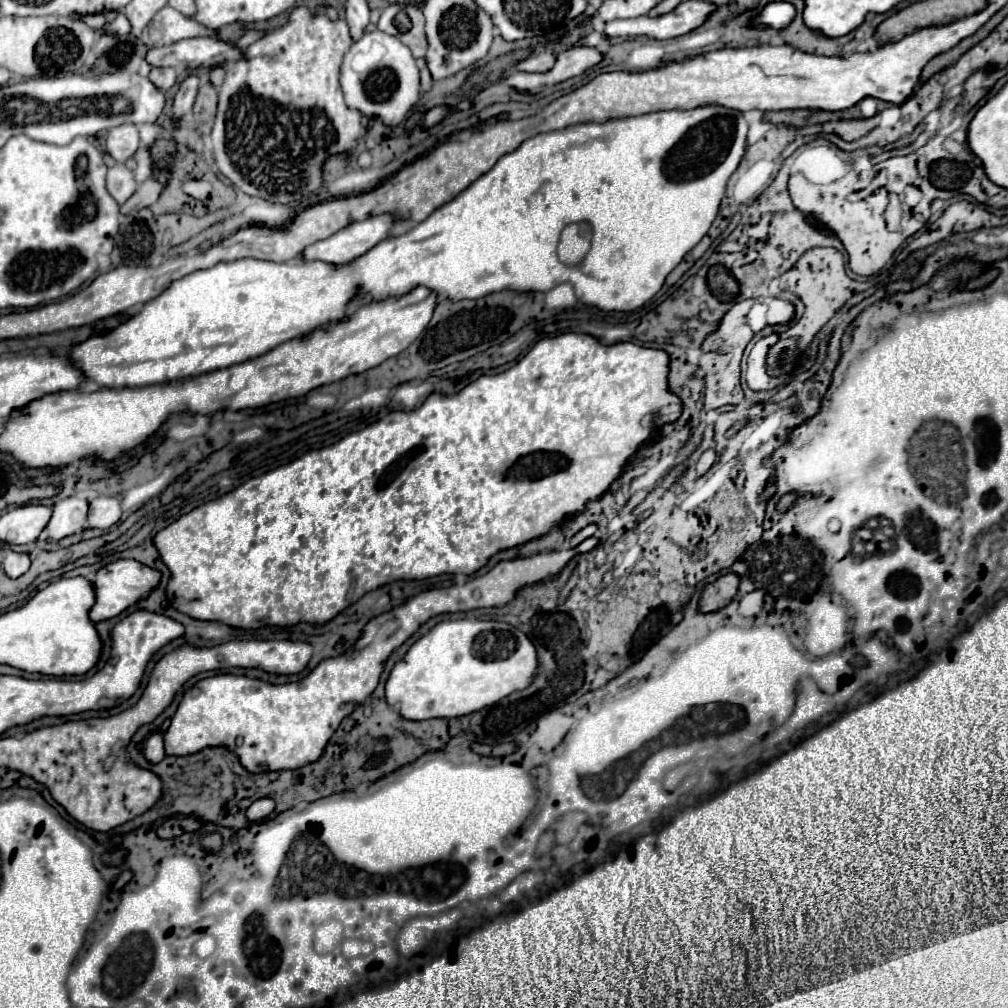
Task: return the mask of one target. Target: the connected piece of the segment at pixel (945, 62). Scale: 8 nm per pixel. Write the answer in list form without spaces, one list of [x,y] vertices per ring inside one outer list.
[[[980,29],[980,31],[976,31],[974,35],[970,35],[970,37],[962,39],[962,43],[958,43],[956,47],[952,47],[952,49],[948,49],[948,51],[944,51],[944,53],[936,55],[934,59],[930,59],[930,63],[924,67],[924,73],[922,73],[922,79],[920,79],[920,81],[924,83],[924,81],[926,81],[926,79],[930,79],[934,73],[938,73],[938,71],[942,71],[942,69],[950,67],[952,63],[956,63],[956,61],[960,59],[960,55],[964,55],[970,47],[974,47],[978,41],[982,41],[988,33],[990,33],[990,31]]]

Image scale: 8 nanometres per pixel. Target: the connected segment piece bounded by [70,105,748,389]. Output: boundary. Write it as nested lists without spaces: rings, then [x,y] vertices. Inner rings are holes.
[[[702,105],[696,109],[680,111],[680,109],[668,109],[668,111],[654,111],[638,117],[622,117],[622,119],[610,119],[604,123],[580,123],[566,127],[562,131],[552,131],[544,135],[536,135],[534,139],[528,139],[522,143],[516,151],[504,155],[486,175],[476,179],[466,191],[462,191],[456,199],[450,203],[442,205],[438,211],[434,211],[428,219],[422,223],[414,225],[410,231],[386,239],[386,243],[378,243],[378,247],[370,249],[366,255],[350,263],[350,267],[330,267],[328,263],[314,261],[314,263],[270,263],[270,261],[258,261],[258,259],[238,259],[238,261],[222,261],[216,263],[210,269],[194,271],[186,275],[186,279],[180,279],[178,283],[172,283],[162,295],[156,299],[148,301],[140,313],[136,313],[132,319],[116,327],[114,331],[102,335],[102,337],[90,337],[86,343],[80,343],[78,347],[72,349],[70,357],[84,371],[84,375],[100,385],[106,387],[146,387],[146,385],[160,385],[160,383],[170,383],[182,377],[194,377],[202,373],[210,373],[214,369],[226,369],[238,363],[244,363],[248,359],[256,359],[258,355],[264,355],[266,351],[274,349],[280,343],[286,343],[298,335],[308,335],[314,331],[314,327],[320,327],[322,323],[328,323],[330,319],[342,319],[346,313],[346,305],[350,299],[362,299],[366,295],[372,295],[374,299],[382,299],[382,295],[402,295],[410,291],[410,287],[418,287],[422,283],[424,287],[434,287],[438,295],[446,295],[452,301],[460,299],[478,299],[484,295],[490,295],[494,291],[502,289],[514,289],[514,291],[550,291],[552,287],[560,283],[570,283],[576,289],[576,297],[586,303],[594,305],[602,311],[634,311],[648,303],[664,285],[668,273],[684,259],[684,255],[700,243],[700,239],[708,233],[710,225],[714,223],[720,201],[726,193],[726,183],[730,175],[738,169],[744,153],[746,153],[746,135],[748,135],[748,121],[744,115],[736,109],[728,109],[722,105]],[[586,221],[592,225],[592,247],[584,255],[584,259],[576,267],[566,267],[558,255],[556,255],[556,245],[560,239],[560,233],[566,225],[570,223],[580,223]]]

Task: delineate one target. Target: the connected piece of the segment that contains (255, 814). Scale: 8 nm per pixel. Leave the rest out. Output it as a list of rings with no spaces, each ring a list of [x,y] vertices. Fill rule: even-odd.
[[[258,799],[258,801],[254,801],[254,803],[248,807],[246,817],[248,817],[252,823],[256,823],[256,821],[262,821],[264,817],[268,817],[272,811],[274,811],[274,801],[272,801],[272,799]]]

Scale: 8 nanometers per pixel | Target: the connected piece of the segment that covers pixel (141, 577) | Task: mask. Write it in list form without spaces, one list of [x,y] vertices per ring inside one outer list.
[[[118,559],[114,563],[104,565],[102,569],[96,571],[94,577],[94,593],[96,593],[96,603],[92,605],[88,617],[90,621],[98,623],[104,619],[112,619],[116,615],[120,615],[122,611],[126,611],[130,605],[134,605],[138,599],[142,599],[144,595],[150,593],[152,587],[156,587],[160,581],[160,573],[134,561],[134,559]]]

